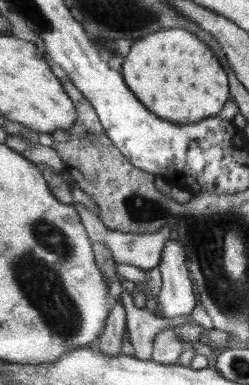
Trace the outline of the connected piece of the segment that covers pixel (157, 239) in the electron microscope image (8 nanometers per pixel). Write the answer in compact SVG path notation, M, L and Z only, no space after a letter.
M73 202L72 205L74 205L76 212L78 212L78 216L80 216L80 222L82 222L86 230L86 236L88 236L91 244L93 245L96 242L104 244L104 246L112 252L112 256L114 256L114 263L118 265L132 265L144 270L157 268L160 265L162 250L164 250L164 246L166 246L168 238L173 236L170 230L168 230L168 226L166 226L166 228L160 228L160 230L155 233L128 234L109 229L100 220L98 214L94 214L94 212L89 211L82 204Z

